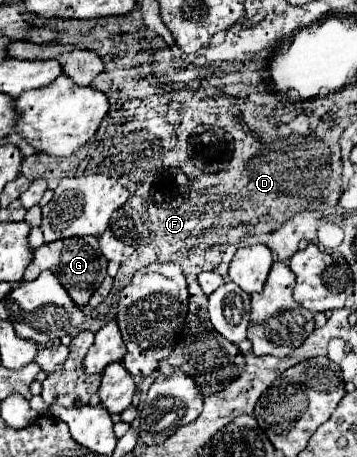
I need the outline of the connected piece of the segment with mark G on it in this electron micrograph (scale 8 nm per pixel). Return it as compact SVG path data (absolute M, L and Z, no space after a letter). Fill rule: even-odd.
M93 236L67 238L67 240L55 240L55 242L35 248L31 266L27 266L23 278L33 280L43 270L51 270L59 278L63 288L69 292L73 302L77 302L77 306L85 306L89 302L91 294L97 290L99 282L103 282L103 278L107 276L107 260L99 250L97 238L93 238Z

